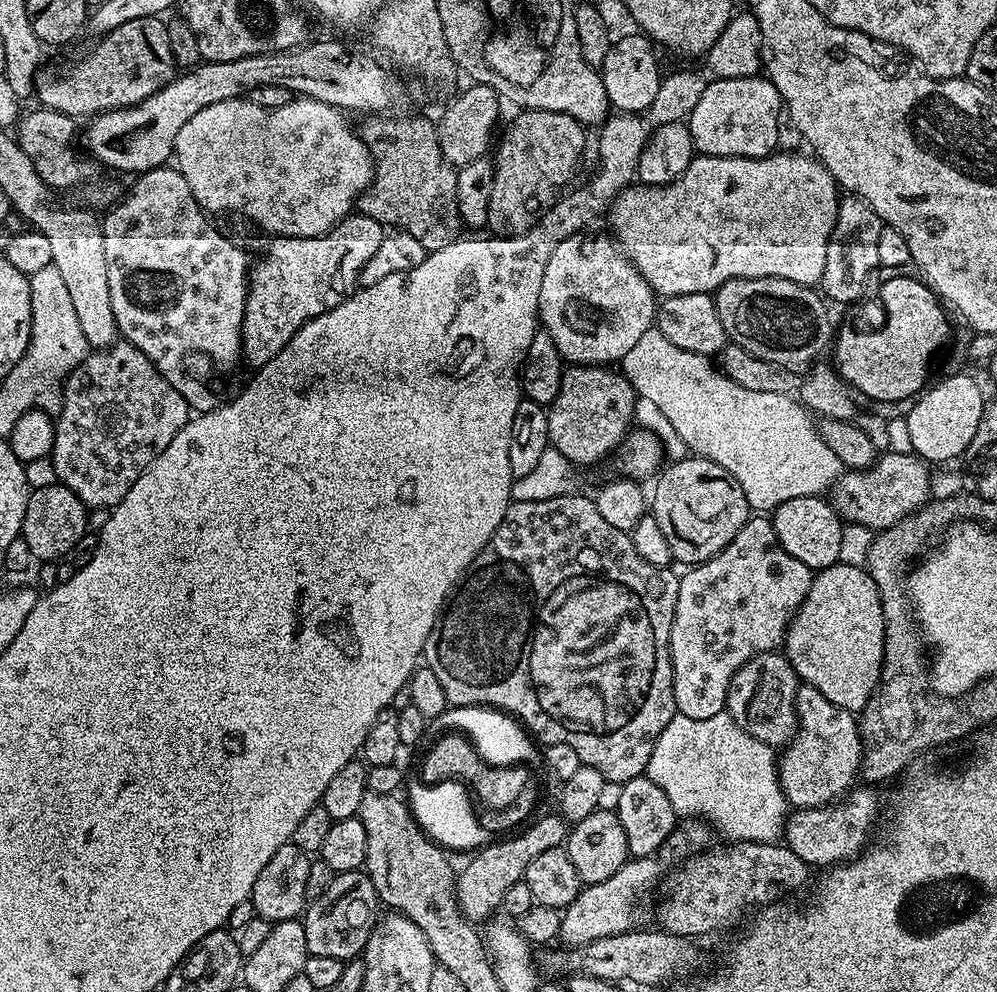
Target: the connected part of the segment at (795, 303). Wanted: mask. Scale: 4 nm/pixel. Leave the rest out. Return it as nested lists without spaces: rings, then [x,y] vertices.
[[[773,276],[728,280],[716,289],[714,303],[731,343],[785,370],[819,361],[834,340],[829,305],[815,287],[806,284]]]

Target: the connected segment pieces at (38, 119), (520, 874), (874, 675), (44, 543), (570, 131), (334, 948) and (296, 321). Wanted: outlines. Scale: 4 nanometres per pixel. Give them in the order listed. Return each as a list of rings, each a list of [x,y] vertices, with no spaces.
[[[42,106],[37,109],[26,116],[24,114],[19,119],[14,128],[14,137],[26,156],[30,158],[30,162],[34,164],[34,170],[42,182],[49,189],[55,190],[55,188],[68,188],[91,181],[95,177],[93,175],[97,165],[89,157],[79,158],[72,144],[77,121],[73,117],[50,108]]]
[[[559,814],[544,816],[537,824],[531,824],[529,823],[523,831],[516,834],[521,834],[521,836],[513,835],[511,838],[501,839],[504,840],[501,844],[492,842],[481,847],[472,857],[477,856],[464,869],[459,869],[456,877],[455,900],[459,904],[461,913],[468,920],[479,922],[478,920],[485,919],[484,921],[487,921],[489,919],[487,916],[495,908],[497,911],[503,905],[506,890],[510,890],[510,886],[514,886],[514,882],[524,879],[526,866],[530,866],[530,862],[534,862],[534,858],[538,858],[538,854],[542,854],[542,850],[561,847],[570,831],[564,817]]]
[[[838,563],[819,569],[812,577],[812,585],[784,635],[783,655],[792,663],[793,670],[803,683],[814,686],[847,712],[859,714],[880,687],[880,671],[884,657],[884,615],[878,586],[870,578],[867,567]]]
[[[51,482],[45,488],[33,487],[28,493],[26,514],[20,527],[20,536],[30,546],[33,561],[61,560],[67,557],[71,548],[89,531],[89,509],[64,484]]]
[[[538,109],[520,110],[516,114],[512,125],[505,130],[500,145],[498,140],[494,148],[496,160],[492,164],[486,225],[493,237],[520,236],[527,232],[538,219],[540,199],[559,184],[573,183],[572,175],[584,152],[585,125],[569,114]]]
[[[366,871],[335,873],[330,886],[326,886],[326,894],[311,901],[302,913],[309,956],[323,954],[345,962],[357,959],[363,953],[372,929],[376,927],[376,907],[380,908],[381,904],[374,882]]]
[[[349,214],[340,223],[335,224],[329,232],[310,238],[290,238],[278,236],[271,241],[272,245],[264,252],[260,261],[253,263],[248,277],[248,297],[244,307],[244,329],[240,331],[240,342],[245,357],[253,360],[256,366],[270,362],[294,338],[294,334],[306,322],[334,310],[347,300],[358,288],[358,274],[370,258],[374,258],[374,250],[382,246],[385,225],[374,218],[359,214]]]

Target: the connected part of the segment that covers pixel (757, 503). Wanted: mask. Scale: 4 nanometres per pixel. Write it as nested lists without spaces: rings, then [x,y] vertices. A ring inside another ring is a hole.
[[[653,326],[620,361],[620,370],[637,395],[648,400],[669,422],[695,455],[718,462],[742,486],[749,507],[772,512],[790,498],[821,495],[838,480],[843,464],[820,435],[813,415],[797,399],[783,392],[759,393],[739,386],[707,356],[682,350]]]

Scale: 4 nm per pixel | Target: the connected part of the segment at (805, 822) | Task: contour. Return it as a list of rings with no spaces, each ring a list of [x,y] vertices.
[[[853,787],[843,802],[836,802],[823,808],[798,808],[787,813],[782,836],[786,846],[794,850],[794,854],[798,854],[798,858],[802,858],[804,864],[813,869],[824,868],[827,864],[839,866],[865,851],[869,843],[868,831],[876,820],[880,800],[876,797],[875,787],[860,787]]]

